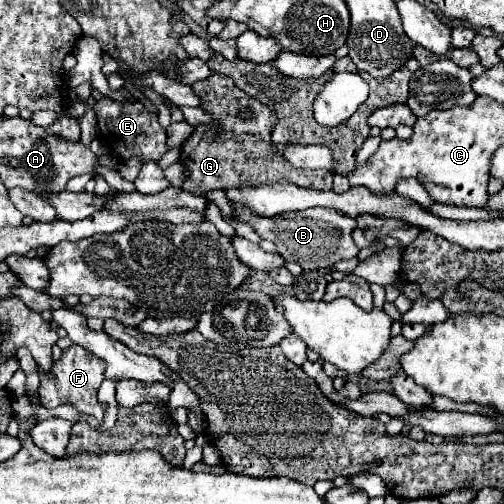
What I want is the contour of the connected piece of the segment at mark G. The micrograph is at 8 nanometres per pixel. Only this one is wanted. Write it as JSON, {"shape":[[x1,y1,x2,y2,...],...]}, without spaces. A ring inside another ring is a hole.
{"shape":[[213,74,209,80,199,80,193,84,193,92,201,98,201,108,213,116,213,124,199,124,195,132,189,136,189,140,181,148,181,164,189,172,183,180,183,188,193,194,203,194,211,190,237,188,244,182,257,184,265,178,289,178,301,176,303,186,307,188,323,188,331,190,333,174,319,170,297,170,288,161,283,160,273,148,271,148,271,126,275,122,275,112,271,112,267,106,259,104,257,100,245,96,235,85,229,76],[249,106,253,112,253,118,241,120,239,108]]}

